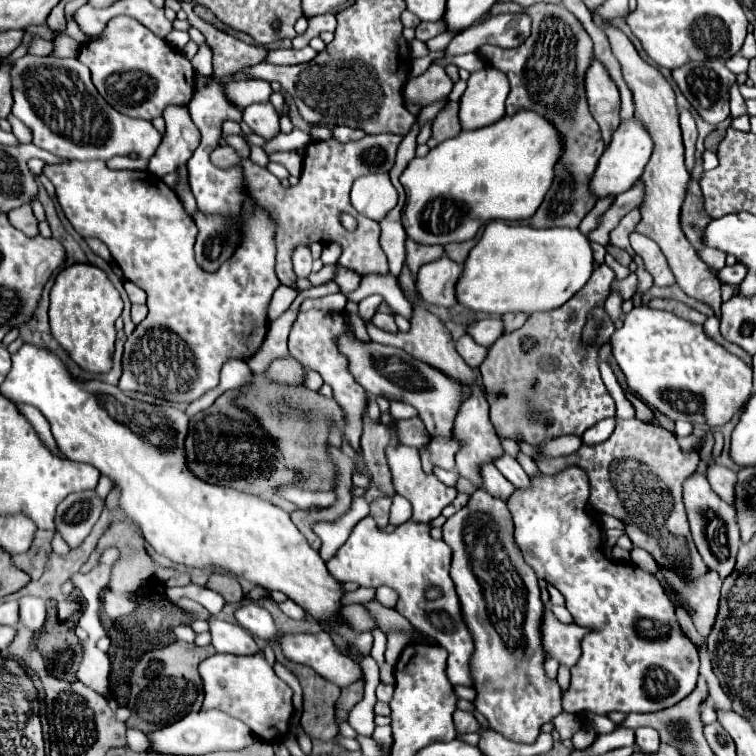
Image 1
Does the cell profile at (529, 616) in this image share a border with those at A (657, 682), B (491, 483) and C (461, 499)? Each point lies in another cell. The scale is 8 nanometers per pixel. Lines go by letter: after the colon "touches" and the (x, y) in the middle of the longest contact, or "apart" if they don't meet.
A: touches (517, 543)
B: touches (492, 494)
C: touches (460, 508)

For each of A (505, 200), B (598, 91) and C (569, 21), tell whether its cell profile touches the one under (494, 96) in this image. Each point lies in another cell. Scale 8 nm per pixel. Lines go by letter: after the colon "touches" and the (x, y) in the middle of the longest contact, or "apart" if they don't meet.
A: touches (484, 126)
B: apart
C: touches (508, 84)

